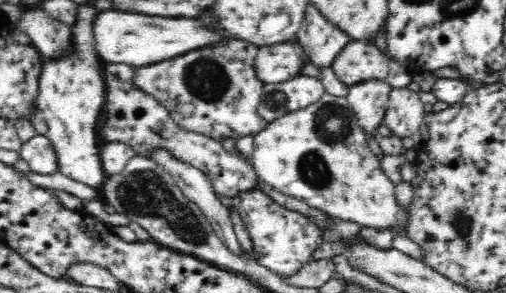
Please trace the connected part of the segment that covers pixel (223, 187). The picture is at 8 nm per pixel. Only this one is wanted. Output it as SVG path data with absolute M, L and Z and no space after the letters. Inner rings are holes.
M103 63L101 74L103 83L107 87L107 96L103 107L104 120L99 128L98 139L101 145L121 141L132 147L135 155L148 158L152 149L165 149L172 154L172 157L203 171L218 197L232 199L242 192L260 190L257 187L258 176L251 162L228 153L213 137L188 131L176 124L170 112L154 96L134 86L135 68L126 64Z

